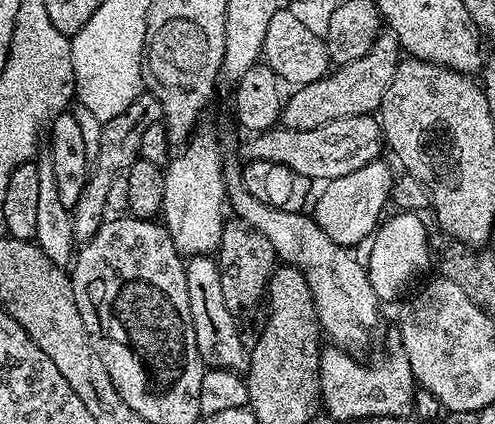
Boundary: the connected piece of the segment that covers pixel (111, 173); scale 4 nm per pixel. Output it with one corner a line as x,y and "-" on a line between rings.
141,93
134,101
134,105
129,105
125,111
118,113
118,117
103,124
97,159
82,189
82,197
78,197
76,206
71,208
72,228
77,244
89,243
96,236
98,229
106,221
110,185
114,185
116,178
127,173
130,165
134,165
140,158
142,136
146,134
146,129
150,129
150,125
161,122
163,117
162,105
158,105
158,97
154,97
151,93

